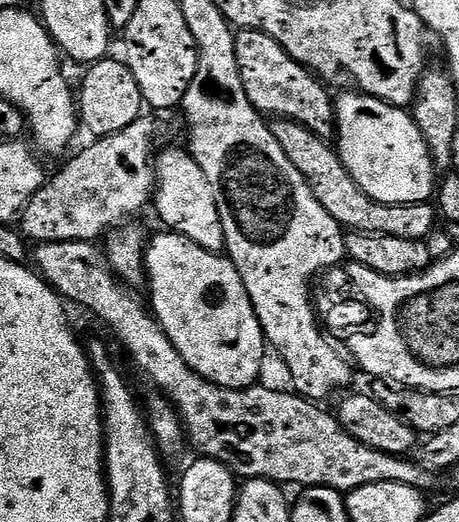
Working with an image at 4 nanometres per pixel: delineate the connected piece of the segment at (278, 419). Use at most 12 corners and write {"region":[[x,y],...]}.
{"region":[[91,241],[35,272],[112,328],[199,456],[240,479],[421,491],[437,474],[358,443],[295,391],[195,373]]}

